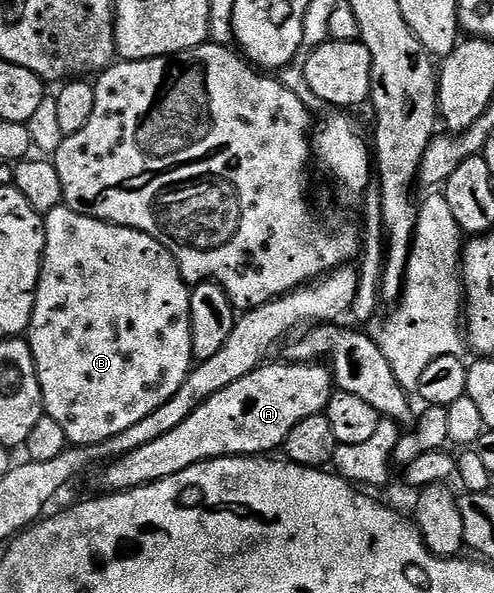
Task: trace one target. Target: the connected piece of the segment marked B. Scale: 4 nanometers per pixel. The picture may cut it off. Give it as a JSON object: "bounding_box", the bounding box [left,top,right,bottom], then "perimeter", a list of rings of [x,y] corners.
{"bounding_box":[28,204,196,446],"perimeter":[[[60,204],[45,214],[46,242],[42,256],[42,270],[38,276],[38,289],[34,292],[34,310],[28,330],[28,340],[32,359],[36,363],[36,375],[42,392],[42,407],[45,416],[56,419],[64,430],[67,442],[71,446],[99,445],[104,439],[112,439],[112,435],[120,435],[120,431],[128,431],[128,427],[140,423],[140,419],[152,415],[156,407],[164,407],[176,391],[180,391],[180,383],[190,373],[196,358],[192,351],[192,323],[190,322],[191,286],[180,275],[180,267],[176,259],[156,238],[123,225],[112,225],[109,221],[101,221],[88,215],[80,215],[72,211],[66,204]]]}

